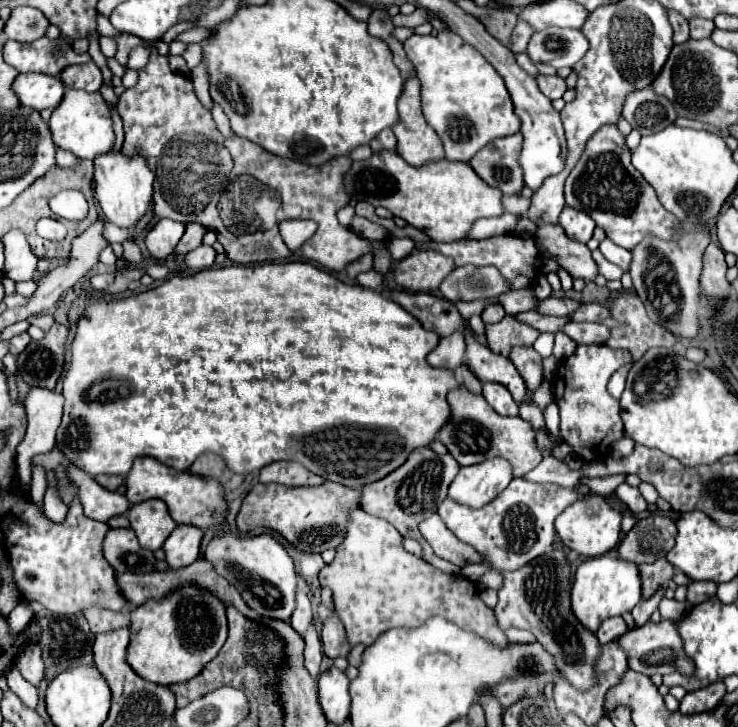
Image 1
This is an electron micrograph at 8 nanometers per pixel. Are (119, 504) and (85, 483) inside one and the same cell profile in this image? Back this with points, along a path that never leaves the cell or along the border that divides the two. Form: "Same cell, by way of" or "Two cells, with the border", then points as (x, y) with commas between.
Same cell, by way of (103, 495)

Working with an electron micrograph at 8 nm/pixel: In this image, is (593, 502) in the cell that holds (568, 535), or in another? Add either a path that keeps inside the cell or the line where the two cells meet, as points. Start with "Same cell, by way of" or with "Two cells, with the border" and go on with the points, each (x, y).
Same cell, by way of (564, 522)

